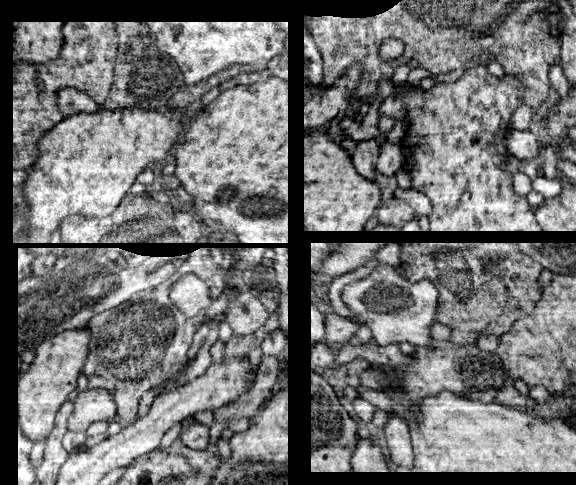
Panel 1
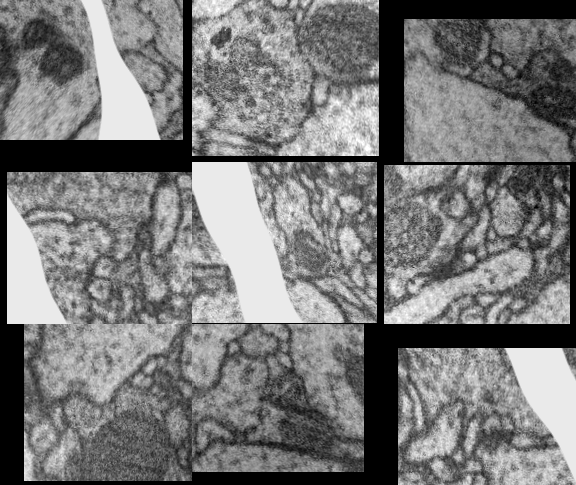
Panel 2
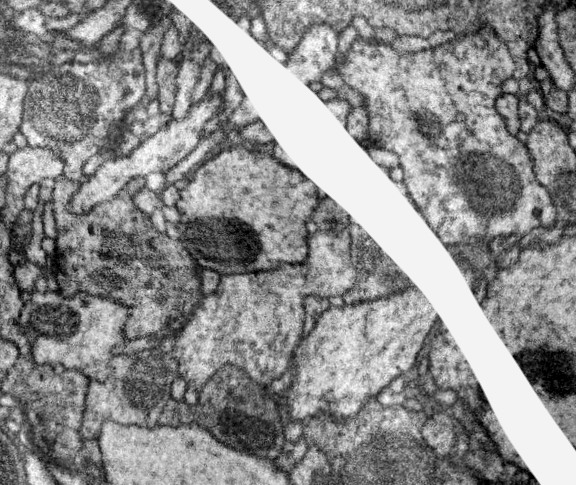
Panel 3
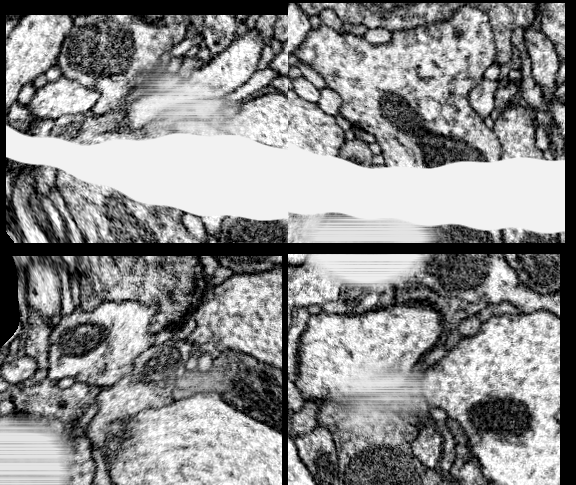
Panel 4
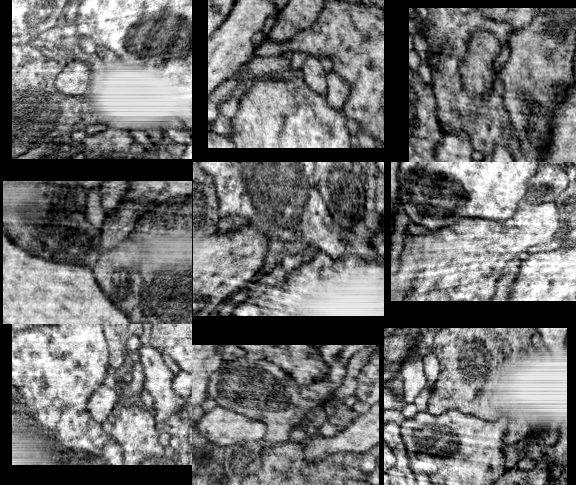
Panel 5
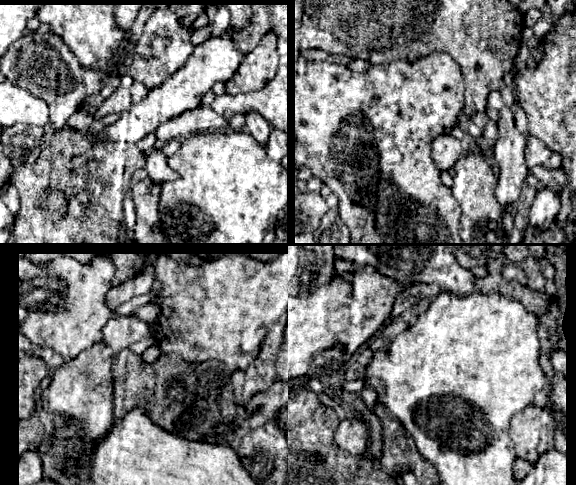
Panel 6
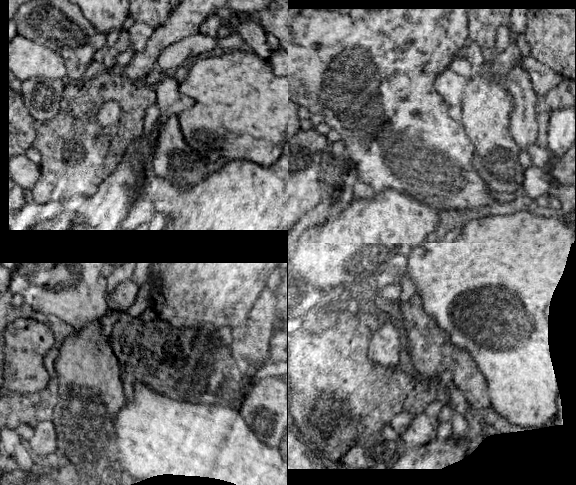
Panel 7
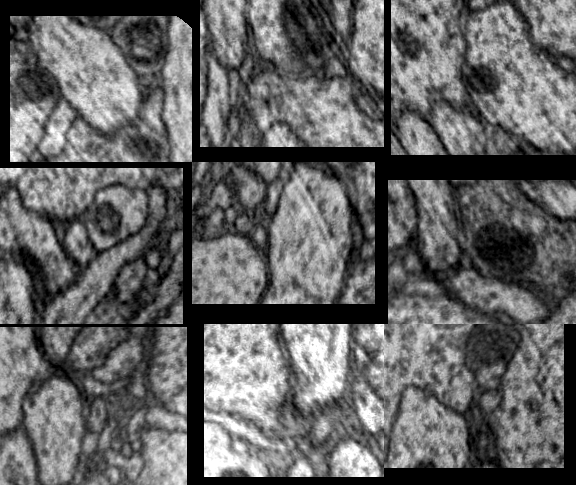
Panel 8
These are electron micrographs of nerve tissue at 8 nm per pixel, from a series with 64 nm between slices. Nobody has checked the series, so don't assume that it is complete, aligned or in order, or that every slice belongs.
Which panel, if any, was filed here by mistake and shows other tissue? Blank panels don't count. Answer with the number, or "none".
8

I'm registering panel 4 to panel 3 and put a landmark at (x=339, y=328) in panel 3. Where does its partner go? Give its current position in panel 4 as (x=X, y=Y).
(x=323, y=337)

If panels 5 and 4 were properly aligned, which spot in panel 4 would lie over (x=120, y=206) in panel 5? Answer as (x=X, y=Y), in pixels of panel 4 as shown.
(x=306, y=387)

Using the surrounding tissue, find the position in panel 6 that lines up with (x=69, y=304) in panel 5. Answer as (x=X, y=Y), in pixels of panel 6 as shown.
(x=207, y=481)

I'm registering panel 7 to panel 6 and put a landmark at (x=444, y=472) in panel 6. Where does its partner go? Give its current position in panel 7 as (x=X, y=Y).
(x=480, y=370)

